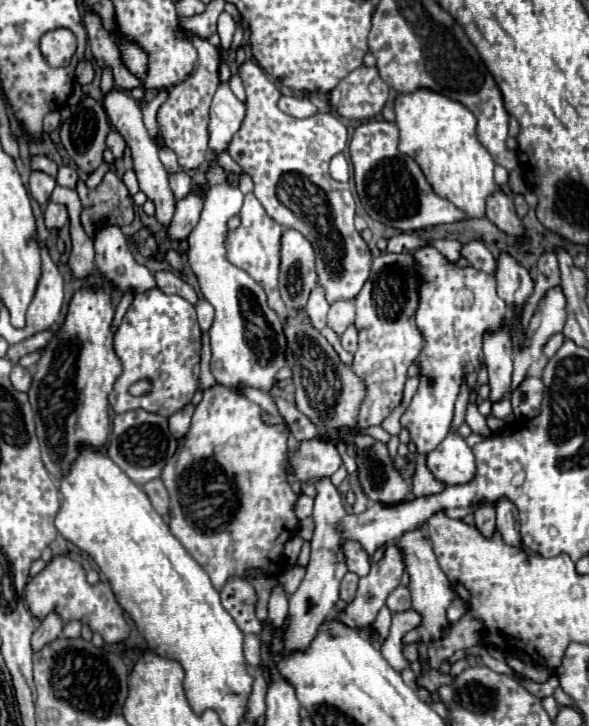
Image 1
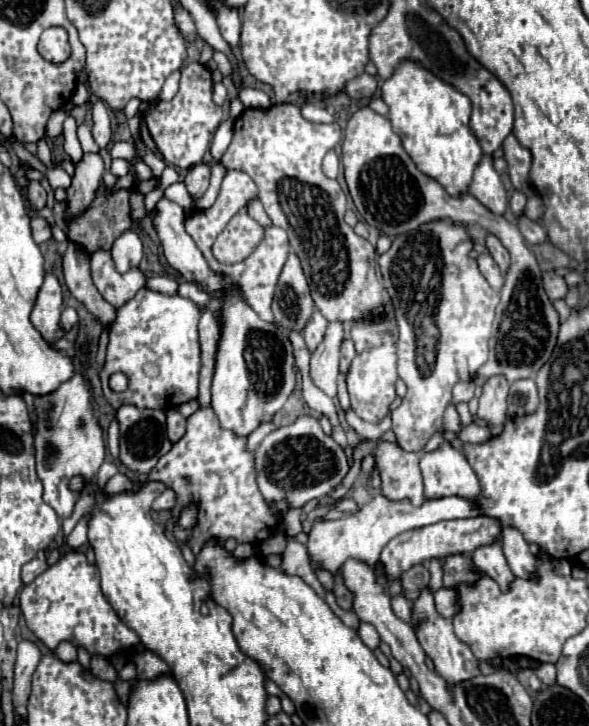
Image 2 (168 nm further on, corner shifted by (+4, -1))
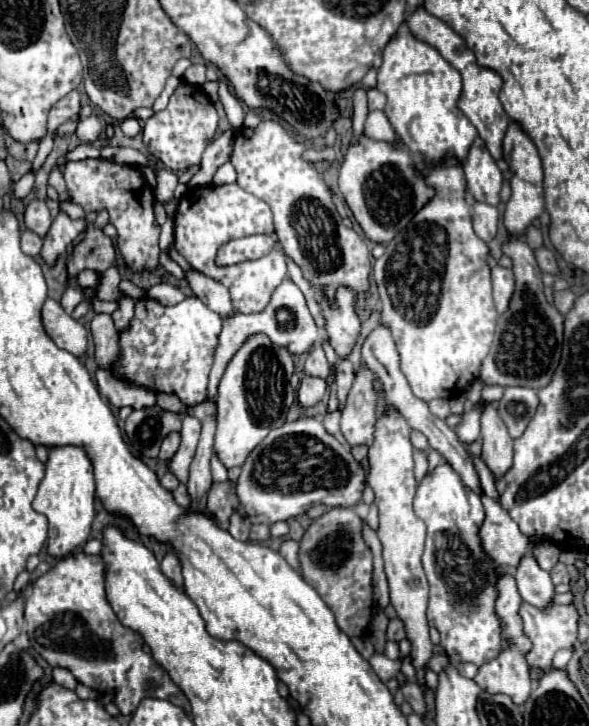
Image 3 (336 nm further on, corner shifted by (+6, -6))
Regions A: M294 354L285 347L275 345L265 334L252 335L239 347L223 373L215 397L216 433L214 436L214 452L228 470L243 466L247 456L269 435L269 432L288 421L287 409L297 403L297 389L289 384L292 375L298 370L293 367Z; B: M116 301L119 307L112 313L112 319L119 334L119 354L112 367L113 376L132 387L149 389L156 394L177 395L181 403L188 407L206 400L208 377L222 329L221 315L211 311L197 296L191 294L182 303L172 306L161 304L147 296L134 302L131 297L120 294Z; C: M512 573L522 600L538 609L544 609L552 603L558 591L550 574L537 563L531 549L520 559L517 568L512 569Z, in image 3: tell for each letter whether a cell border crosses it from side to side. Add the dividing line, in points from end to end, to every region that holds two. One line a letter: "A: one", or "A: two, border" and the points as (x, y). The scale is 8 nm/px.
A: one
B: two, border (135, 302), (130, 321), (124, 328), (118, 330)
C: one

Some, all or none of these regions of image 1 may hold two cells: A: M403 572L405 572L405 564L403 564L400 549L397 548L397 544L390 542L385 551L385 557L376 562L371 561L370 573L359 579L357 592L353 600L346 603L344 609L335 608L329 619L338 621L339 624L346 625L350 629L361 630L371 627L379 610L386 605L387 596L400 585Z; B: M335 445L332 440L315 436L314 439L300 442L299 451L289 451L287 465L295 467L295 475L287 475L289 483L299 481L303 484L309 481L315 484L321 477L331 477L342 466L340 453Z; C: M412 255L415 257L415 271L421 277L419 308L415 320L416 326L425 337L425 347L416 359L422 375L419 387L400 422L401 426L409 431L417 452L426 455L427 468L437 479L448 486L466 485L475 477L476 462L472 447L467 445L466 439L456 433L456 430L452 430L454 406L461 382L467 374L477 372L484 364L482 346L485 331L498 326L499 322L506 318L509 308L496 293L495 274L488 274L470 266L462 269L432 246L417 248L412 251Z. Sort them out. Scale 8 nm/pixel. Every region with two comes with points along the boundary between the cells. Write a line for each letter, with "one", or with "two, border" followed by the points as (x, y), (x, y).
A: one
B: one
C: two, border (451, 429), (438, 443), (426, 456)

